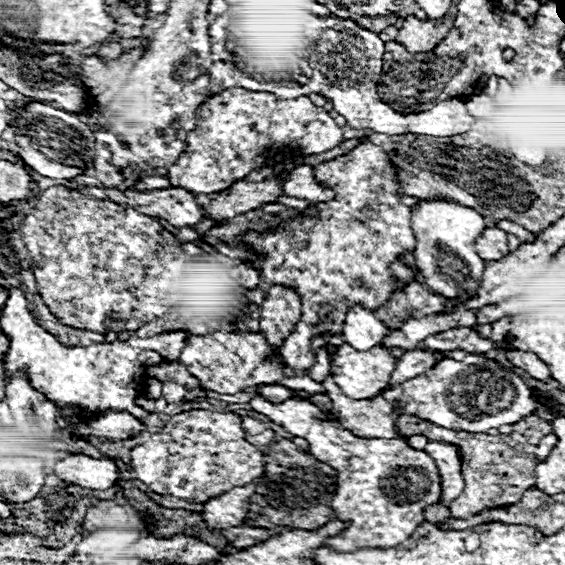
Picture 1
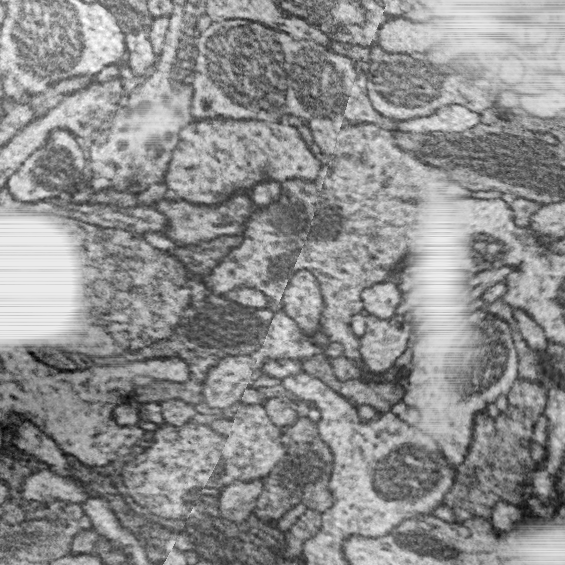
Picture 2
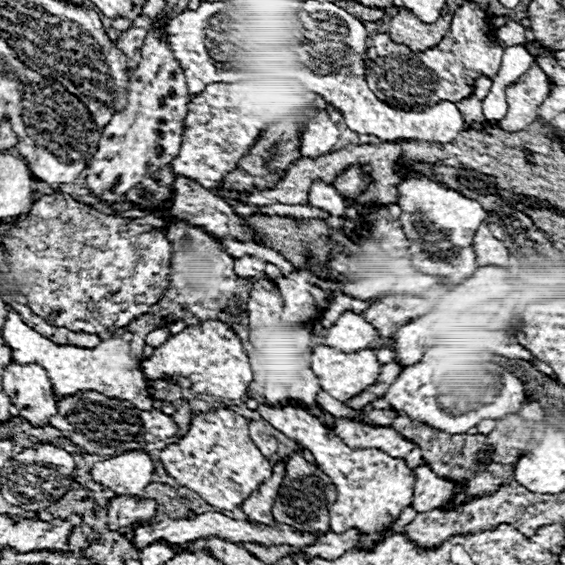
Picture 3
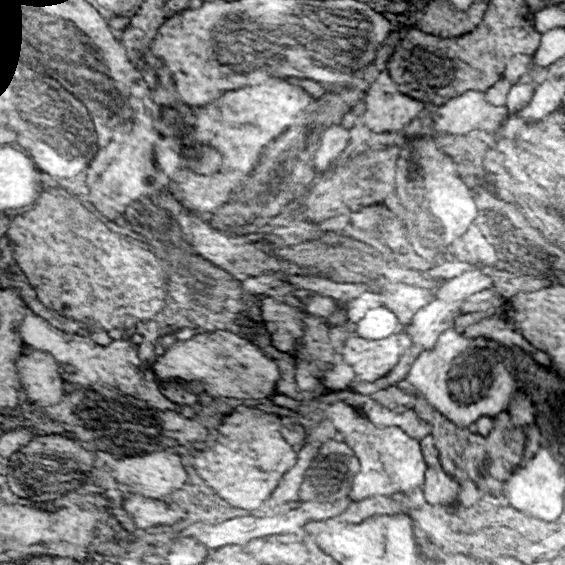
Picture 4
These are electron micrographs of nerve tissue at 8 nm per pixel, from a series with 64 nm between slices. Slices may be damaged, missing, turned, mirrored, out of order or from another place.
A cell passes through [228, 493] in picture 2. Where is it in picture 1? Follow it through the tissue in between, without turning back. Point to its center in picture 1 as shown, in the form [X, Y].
[226, 511]

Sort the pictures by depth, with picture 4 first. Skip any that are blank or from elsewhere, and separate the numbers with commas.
4, 3, 1, 2

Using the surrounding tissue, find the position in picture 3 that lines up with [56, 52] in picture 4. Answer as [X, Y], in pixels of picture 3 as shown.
[61, 53]

